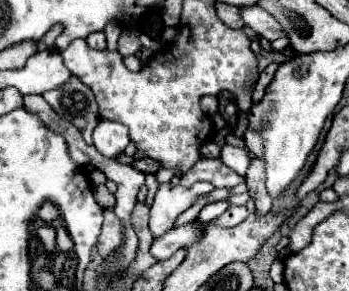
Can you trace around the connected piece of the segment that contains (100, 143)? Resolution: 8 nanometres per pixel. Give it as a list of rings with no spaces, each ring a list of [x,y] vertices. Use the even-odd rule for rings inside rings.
[[[101,120],[93,132],[93,146],[107,158],[117,158],[119,154],[123,154],[129,142],[129,130],[119,122]]]

